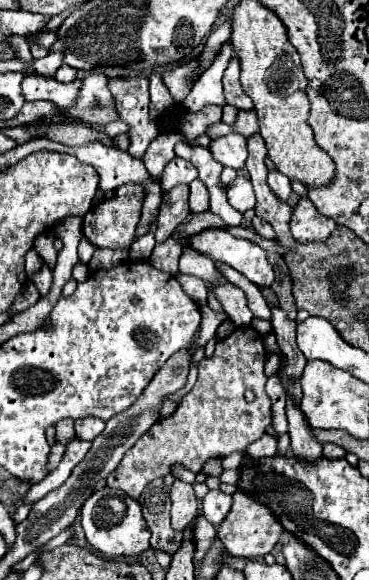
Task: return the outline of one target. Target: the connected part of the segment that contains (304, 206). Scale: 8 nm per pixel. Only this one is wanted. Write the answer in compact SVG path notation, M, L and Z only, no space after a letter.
M300 199L296 207L292 209L290 219L290 233L294 241L298 243L310 243L310 241L324 241L328 235L336 229L336 223L332 219L320 215L316 207L312 207L310 199Z

